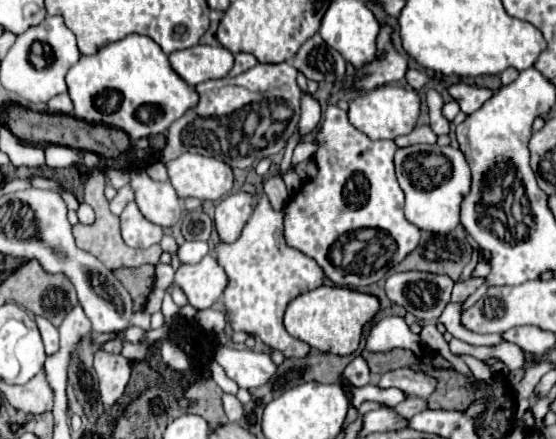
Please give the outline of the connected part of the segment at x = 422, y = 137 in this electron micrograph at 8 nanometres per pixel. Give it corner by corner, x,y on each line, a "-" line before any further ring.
418,125
418,127
414,127
412,133
396,137
394,143
398,147
406,147
406,145
414,145
414,143
430,143
430,145
434,145
436,143
436,133
428,125

